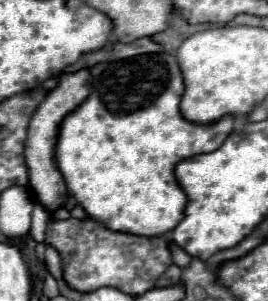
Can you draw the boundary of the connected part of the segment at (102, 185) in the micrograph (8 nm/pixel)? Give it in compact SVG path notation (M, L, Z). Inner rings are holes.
M142 54L106 66L106 70L92 80L90 96L74 110L74 114L64 118L56 146L58 170L62 174L64 168L62 178L68 186L68 192L72 192L88 216L100 220L106 228L138 236L162 236L174 230L184 218L186 194L182 192L180 184L176 184L174 168L178 162L190 156L220 148L220 144L232 132L234 116L222 116L212 124L188 122L178 108L182 92L182 72L174 54Z

